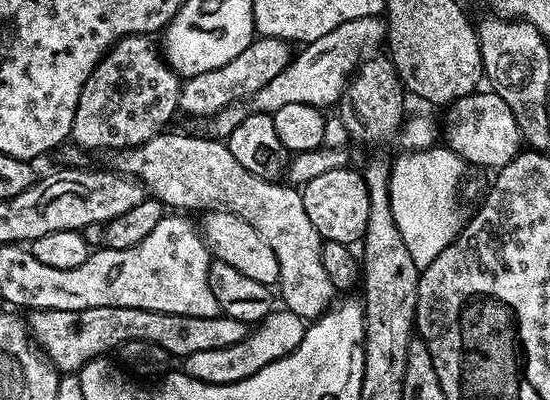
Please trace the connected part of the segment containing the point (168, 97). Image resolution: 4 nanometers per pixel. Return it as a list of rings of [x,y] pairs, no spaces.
[[[129,34],[127,38],[122,38],[120,41],[115,42],[100,61],[98,61],[98,67],[94,69],[88,76],[88,80],[84,84],[84,88],[80,92],[80,100],[76,104],[76,116],[74,117],[74,129],[72,131],[72,138],[75,143],[83,151],[89,152],[89,150],[114,150],[113,152],[121,152],[124,150],[131,150],[134,146],[144,144],[148,140],[152,140],[152,136],[163,133],[167,129],[166,126],[170,122],[170,117],[173,114],[179,113],[178,97],[182,95],[182,82],[180,81],[180,75],[177,74],[172,67],[166,64],[166,59],[160,53],[159,47],[156,42],[153,42],[153,37],[144,34]]]

